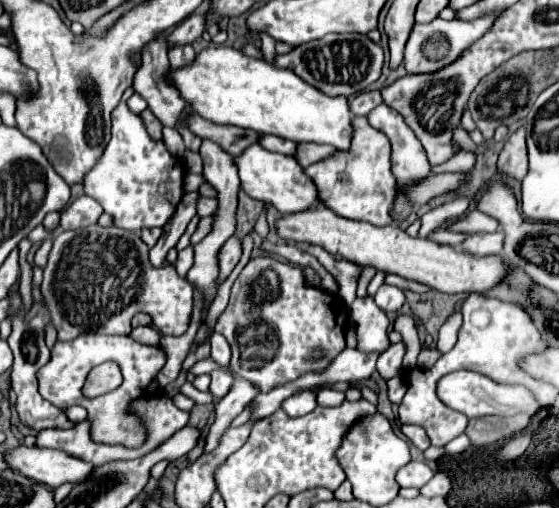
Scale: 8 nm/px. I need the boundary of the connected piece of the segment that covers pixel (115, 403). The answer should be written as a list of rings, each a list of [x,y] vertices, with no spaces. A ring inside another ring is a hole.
[[[86,334],[78,336],[70,342],[56,342],[52,348],[52,358],[46,366],[38,370],[38,382],[40,382],[40,394],[48,402],[52,402],[58,408],[68,408],[72,404],[80,404],[88,410],[88,418],[92,420],[92,438],[100,444],[124,444],[124,446],[138,446],[144,442],[146,432],[140,424],[140,420],[130,412],[130,404],[146,394],[146,386],[158,370],[164,366],[166,356],[158,346],[146,346],[130,336],[106,336],[106,334]],[[106,360],[114,360],[122,370],[122,384],[114,388],[112,392],[106,392],[96,398],[86,398],[82,394],[84,380],[88,372],[94,368],[94,364],[102,364]]]

